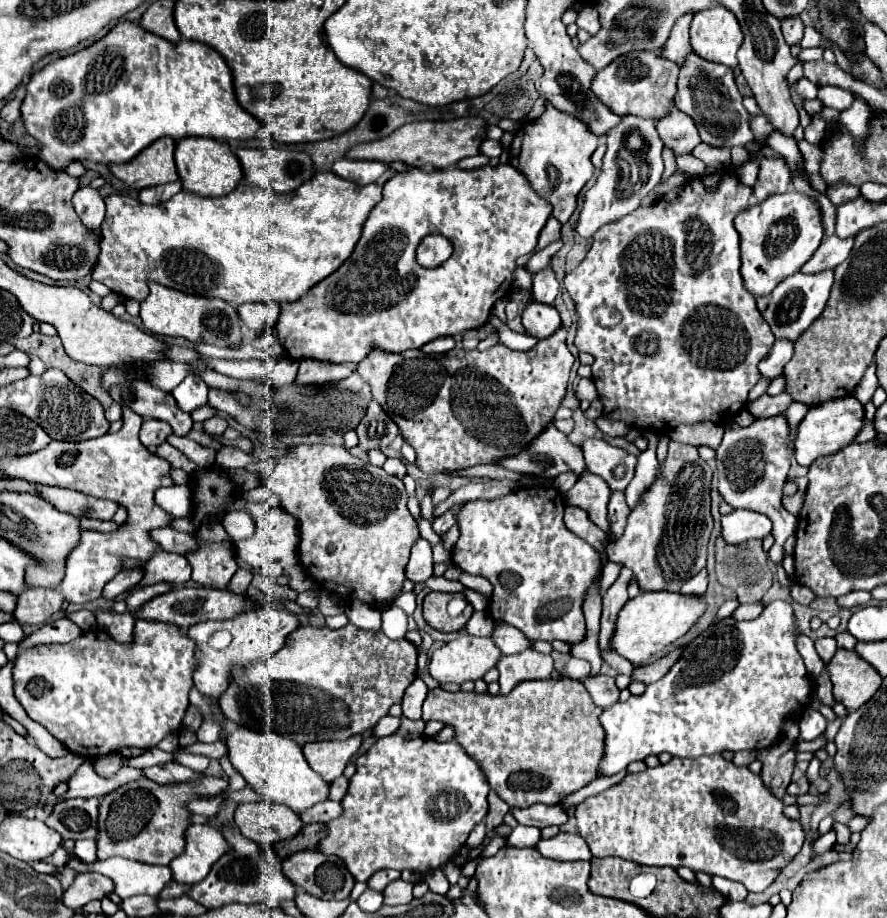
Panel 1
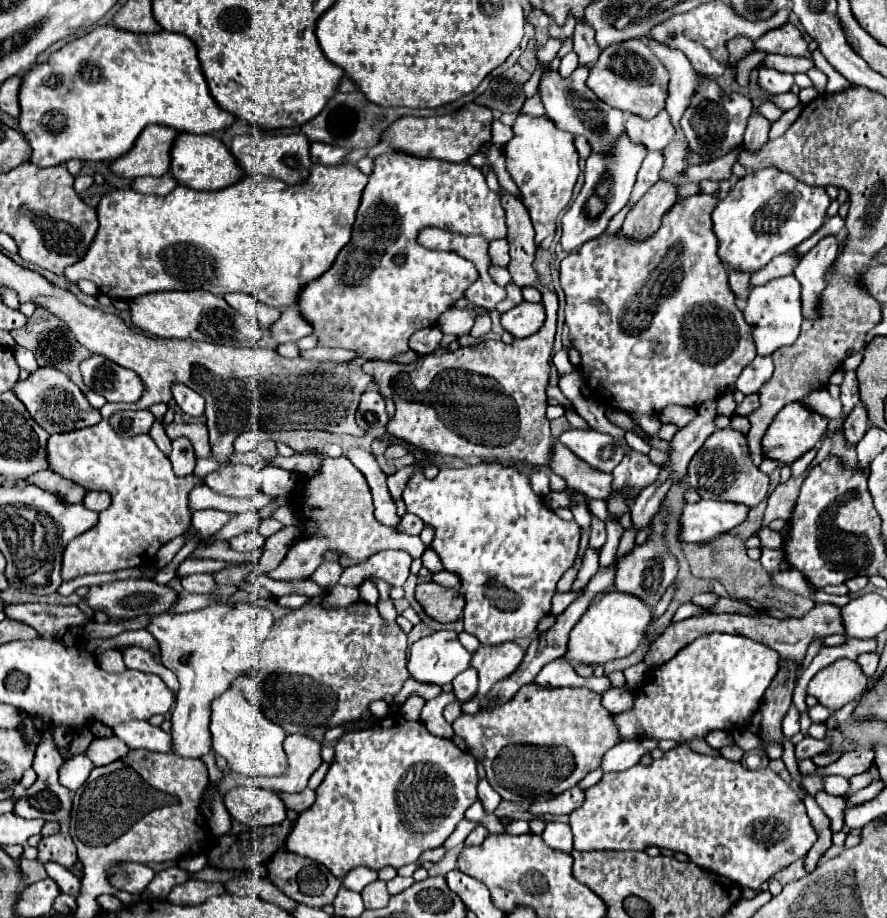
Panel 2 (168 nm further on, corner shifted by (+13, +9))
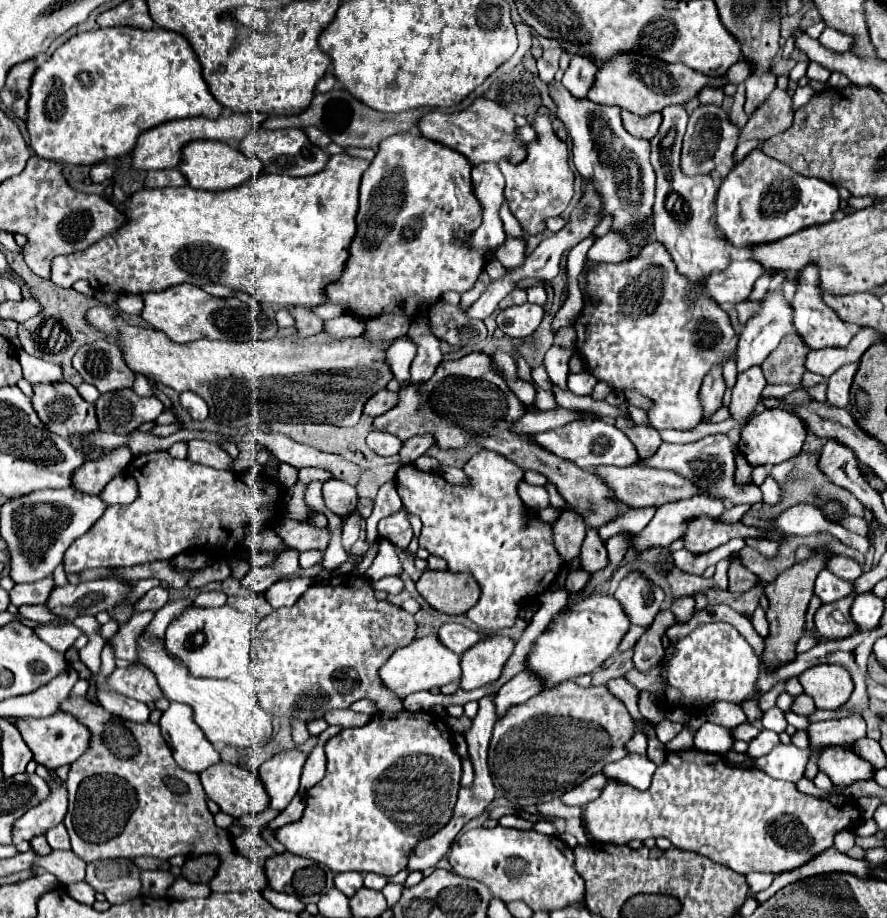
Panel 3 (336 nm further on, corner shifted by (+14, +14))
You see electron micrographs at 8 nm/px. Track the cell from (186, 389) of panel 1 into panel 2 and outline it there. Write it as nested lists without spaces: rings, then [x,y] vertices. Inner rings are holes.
[[[172,382],[172,396],[176,400],[176,404],[180,406],[182,412],[186,412],[188,416],[200,416],[204,414],[204,398],[194,392],[188,386],[182,386],[180,382]]]

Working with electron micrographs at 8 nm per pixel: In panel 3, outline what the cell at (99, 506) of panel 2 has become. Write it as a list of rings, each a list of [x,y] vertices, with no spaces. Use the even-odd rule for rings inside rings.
[[[127,473],[113,477],[113,481],[109,481],[109,485],[101,493],[101,499],[107,505],[117,505],[117,503],[127,505],[135,497],[137,497],[137,481],[133,481],[133,477],[129,477]]]

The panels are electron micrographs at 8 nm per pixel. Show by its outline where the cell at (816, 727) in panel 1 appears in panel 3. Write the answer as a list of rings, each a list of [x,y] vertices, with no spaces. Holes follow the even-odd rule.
[[[771,707],[769,711],[765,711],[765,713],[763,713],[761,725],[763,725],[763,729],[775,731],[775,733],[783,733],[783,731],[785,731],[785,727],[787,727],[785,713],[783,713],[779,707]]]

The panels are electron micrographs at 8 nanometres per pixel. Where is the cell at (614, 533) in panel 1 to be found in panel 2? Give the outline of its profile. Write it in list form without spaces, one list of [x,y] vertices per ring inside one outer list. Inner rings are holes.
[[[592,518],[592,526],[590,526],[590,548],[602,548],[606,542],[606,528],[604,522],[600,518]]]

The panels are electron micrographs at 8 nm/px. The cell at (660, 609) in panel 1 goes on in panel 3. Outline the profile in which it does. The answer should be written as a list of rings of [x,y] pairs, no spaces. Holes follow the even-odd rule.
[[[595,593],[587,599],[577,601],[563,613],[559,611],[551,619],[549,627],[533,641],[525,665],[543,683],[545,689],[557,687],[563,681],[571,681],[579,675],[595,671],[607,657],[617,651],[619,641],[623,639],[627,629],[629,619],[625,617],[619,601],[615,601],[611,595]]]

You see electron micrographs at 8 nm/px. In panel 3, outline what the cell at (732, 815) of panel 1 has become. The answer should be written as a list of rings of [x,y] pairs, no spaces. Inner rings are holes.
[[[689,749],[671,753],[667,761],[659,765],[647,791],[637,791],[621,781],[609,781],[599,799],[583,807],[583,813],[595,841],[601,843],[625,845],[631,839],[643,841],[649,837],[665,837],[677,849],[705,855],[741,875],[749,875],[753,871],[779,875],[805,865],[815,855],[833,847],[833,837],[845,829],[851,829],[861,817],[861,811],[853,801],[855,799],[851,797],[835,793],[807,795],[797,791],[795,783],[773,779],[759,769],[731,767],[715,753]]]

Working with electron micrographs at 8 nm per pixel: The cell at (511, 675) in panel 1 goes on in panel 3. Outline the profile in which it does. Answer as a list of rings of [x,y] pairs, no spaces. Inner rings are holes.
[[[495,633],[493,637],[481,639],[469,653],[461,655],[461,689],[471,691],[477,687],[483,687],[487,683],[493,683],[505,665],[505,661],[513,653],[513,639],[507,635]]]

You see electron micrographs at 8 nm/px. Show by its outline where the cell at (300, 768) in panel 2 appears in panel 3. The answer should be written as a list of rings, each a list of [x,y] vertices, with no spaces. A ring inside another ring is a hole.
[[[293,749],[293,751],[277,753],[275,757],[267,759],[261,765],[259,777],[269,795],[269,809],[283,811],[297,795],[305,757],[307,757],[305,753]]]

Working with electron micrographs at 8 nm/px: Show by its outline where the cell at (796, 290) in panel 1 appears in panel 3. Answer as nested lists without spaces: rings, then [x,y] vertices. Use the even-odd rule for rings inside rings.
[[[777,289],[773,293],[767,293],[761,305],[761,311],[749,319],[749,323],[745,325],[739,343],[737,343],[737,373],[743,373],[745,369],[753,367],[753,365],[761,365],[765,361],[765,357],[779,345],[779,341],[793,333],[793,309],[789,305],[789,301],[783,297],[783,289]]]

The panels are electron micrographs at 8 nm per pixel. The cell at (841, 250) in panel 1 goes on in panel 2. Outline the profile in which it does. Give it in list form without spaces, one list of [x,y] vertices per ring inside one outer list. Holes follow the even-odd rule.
[[[790,250],[786,254],[780,254],[776,258],[770,260],[770,264],[766,264],[762,270],[754,272],[750,282],[752,286],[758,286],[758,284],[766,284],[768,280],[774,280],[774,278],[780,278],[780,276],[786,276],[786,274],[792,274],[794,272],[794,266],[798,266],[800,262],[800,254],[796,250]]]

